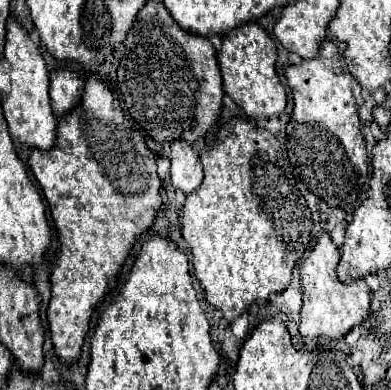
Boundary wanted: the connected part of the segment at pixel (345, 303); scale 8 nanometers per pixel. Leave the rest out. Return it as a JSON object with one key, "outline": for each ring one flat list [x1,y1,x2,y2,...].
{"outline":[[326,232,318,234,316,246,308,250,304,260,300,262,300,280,302,280,302,314,300,314,300,334,306,340,340,340,354,326,360,326,366,318,370,318,370,288,364,280,356,280,356,284,340,284,336,276,336,264,340,262,340,252,332,244]]}

